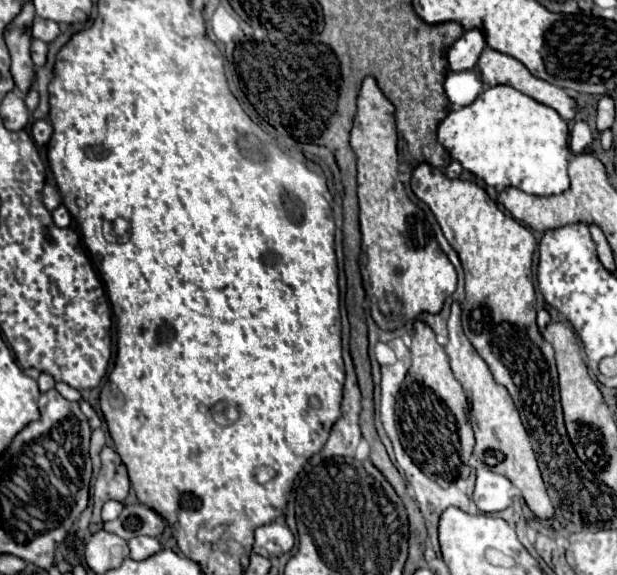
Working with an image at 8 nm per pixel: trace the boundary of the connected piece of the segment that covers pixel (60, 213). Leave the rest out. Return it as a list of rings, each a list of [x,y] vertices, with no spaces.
[[[59,205],[59,207],[53,211],[53,221],[55,221],[57,227],[69,227],[71,215],[69,215],[69,211],[65,209],[65,205]]]

